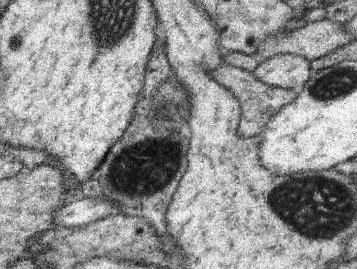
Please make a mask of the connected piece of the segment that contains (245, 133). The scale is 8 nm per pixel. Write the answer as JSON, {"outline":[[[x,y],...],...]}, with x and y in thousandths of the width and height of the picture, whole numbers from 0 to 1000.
{"outline":[[[619,242],[613,253],[594,260],[588,283],[594,283],[602,305],[611,305],[616,320],[627,320],[633,335],[644,335],[672,383],[675,439],[664,491],[678,513],[728,502],[734,476],[739,476],[745,454],[751,454],[751,439],[762,439],[762,424],[773,424],[790,394],[801,394],[801,387],[818,379],[832,353],[812,331],[751,320],[751,312],[728,305],[728,297],[711,283],[709,268],[644,242]]]}

